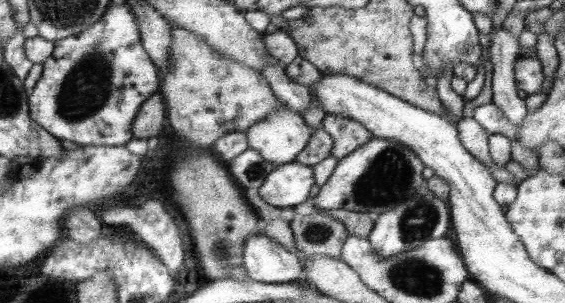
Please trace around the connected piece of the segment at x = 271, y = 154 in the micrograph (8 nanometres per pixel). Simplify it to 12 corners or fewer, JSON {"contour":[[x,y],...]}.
{"contour":[[284,106],[245,131],[274,165],[294,162],[314,130]]}

